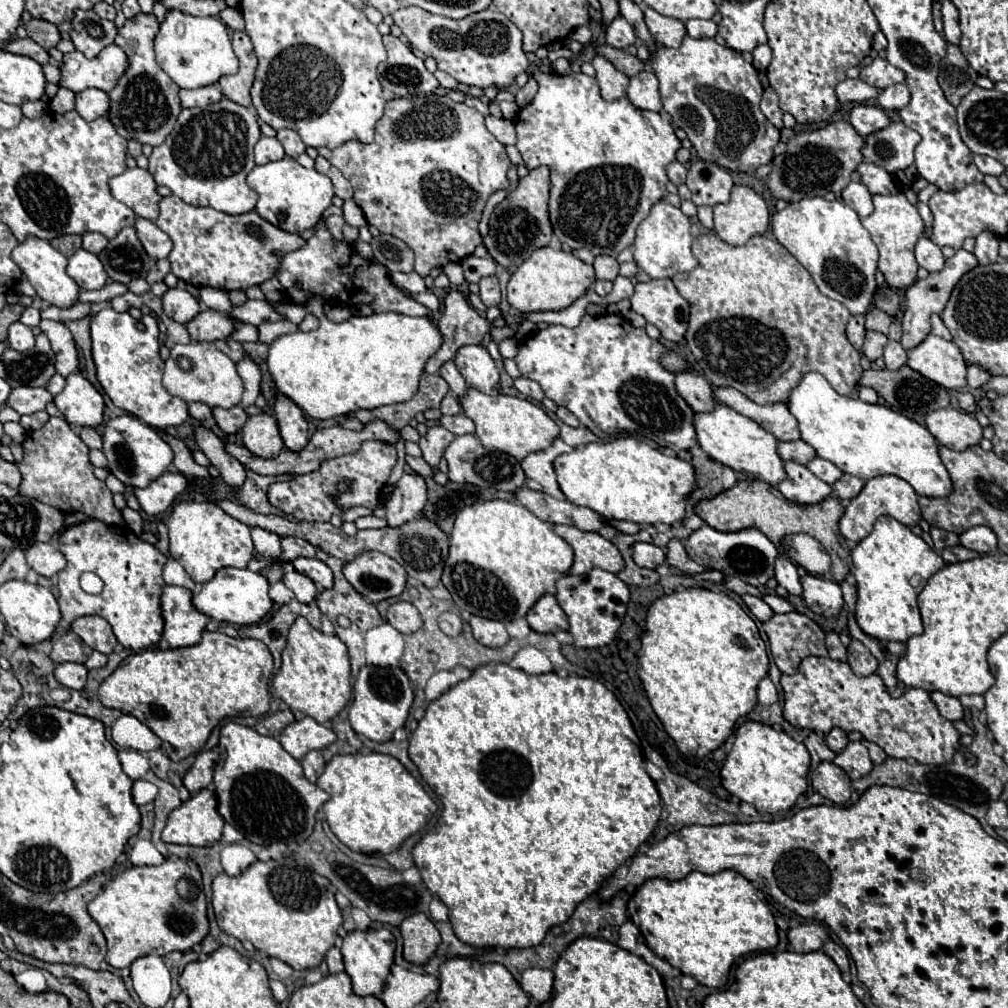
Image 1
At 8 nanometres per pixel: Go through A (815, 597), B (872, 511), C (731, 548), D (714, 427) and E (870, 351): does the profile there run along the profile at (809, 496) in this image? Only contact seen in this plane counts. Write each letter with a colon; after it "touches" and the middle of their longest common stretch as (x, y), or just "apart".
A: apart
B: apart
C: apart
D: touches (785, 474)
E: apart

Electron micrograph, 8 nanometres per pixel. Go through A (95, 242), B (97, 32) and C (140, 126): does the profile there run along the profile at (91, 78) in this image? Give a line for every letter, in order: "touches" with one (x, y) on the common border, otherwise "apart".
A: apart
B: touches (96, 55)
C: touches (126, 67)

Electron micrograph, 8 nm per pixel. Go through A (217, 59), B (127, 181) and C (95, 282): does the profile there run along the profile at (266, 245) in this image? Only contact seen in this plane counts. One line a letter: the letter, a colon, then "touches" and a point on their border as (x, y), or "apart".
A: apart
B: touches (159, 209)
C: apart

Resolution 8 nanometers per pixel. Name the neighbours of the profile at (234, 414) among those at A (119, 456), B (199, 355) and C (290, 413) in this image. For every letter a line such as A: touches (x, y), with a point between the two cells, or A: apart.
A: apart
B: touches (225, 408)
C: apart

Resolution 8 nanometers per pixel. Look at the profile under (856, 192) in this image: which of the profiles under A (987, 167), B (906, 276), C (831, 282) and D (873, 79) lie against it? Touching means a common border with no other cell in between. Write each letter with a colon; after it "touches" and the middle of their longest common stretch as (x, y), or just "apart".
A: apart
B: touches (873, 208)
C: touches (851, 208)
D: apart

